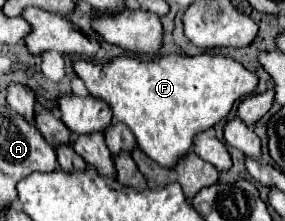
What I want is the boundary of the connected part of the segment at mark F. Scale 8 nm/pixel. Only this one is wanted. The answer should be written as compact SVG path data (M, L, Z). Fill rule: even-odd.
M200 54L200 56L158 56L156 60L150 56L118 56L108 64L92 64L86 60L78 60L74 64L76 74L80 74L82 82L86 84L88 92L98 100L106 102L112 110L116 122L126 124L132 134L136 136L138 148L144 150L154 162L164 168L174 168L194 146L194 138L200 132L214 128L220 120L224 120L232 106L242 98L254 94L258 86L258 76L246 70L242 64L234 62L232 58L218 56L218 54Z

